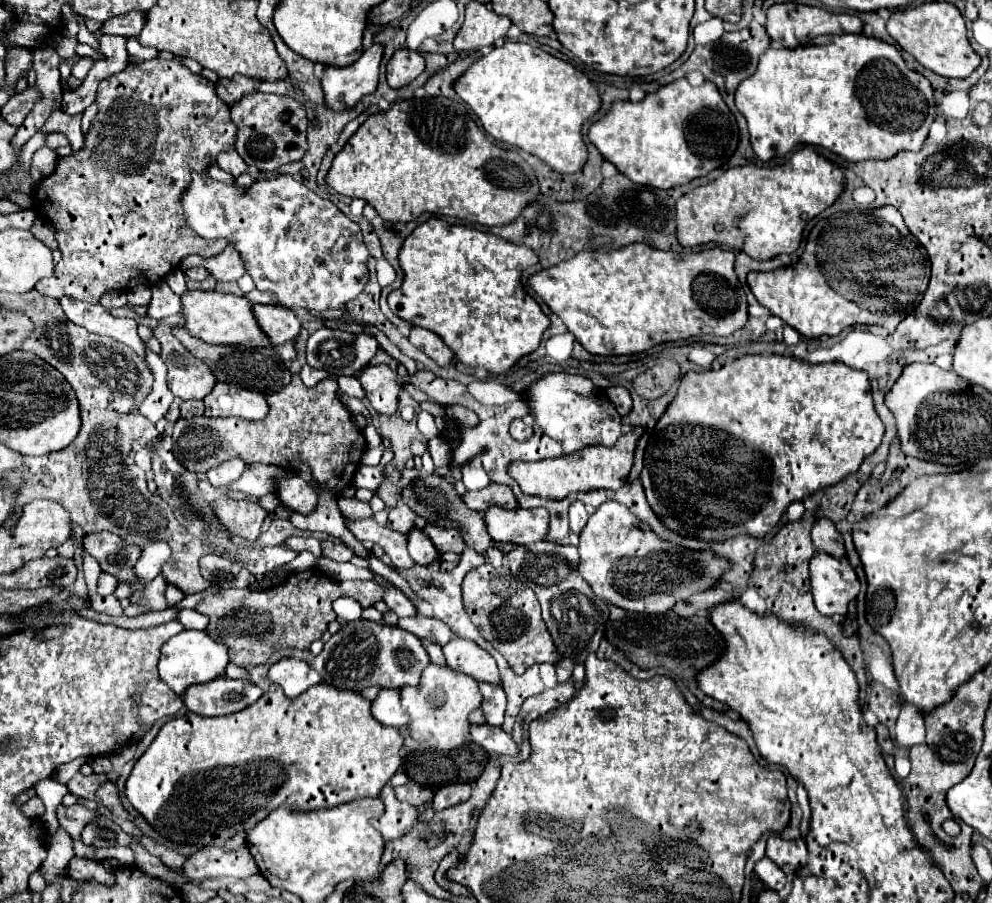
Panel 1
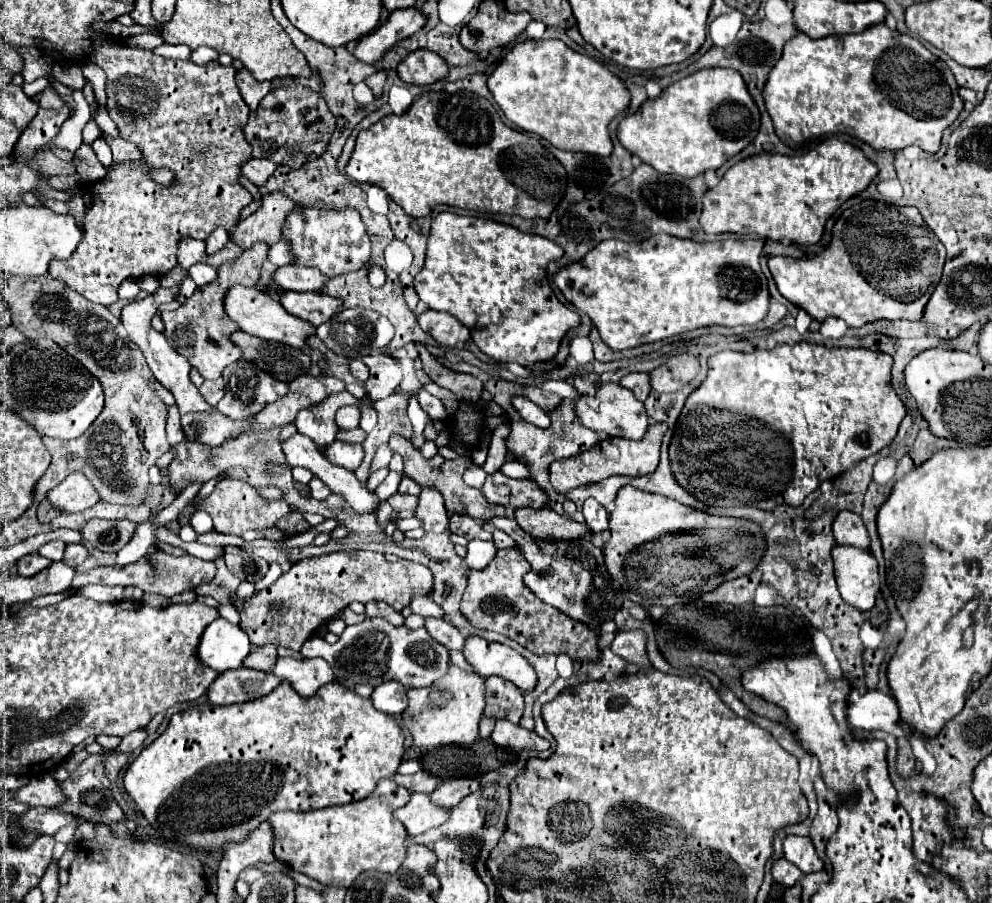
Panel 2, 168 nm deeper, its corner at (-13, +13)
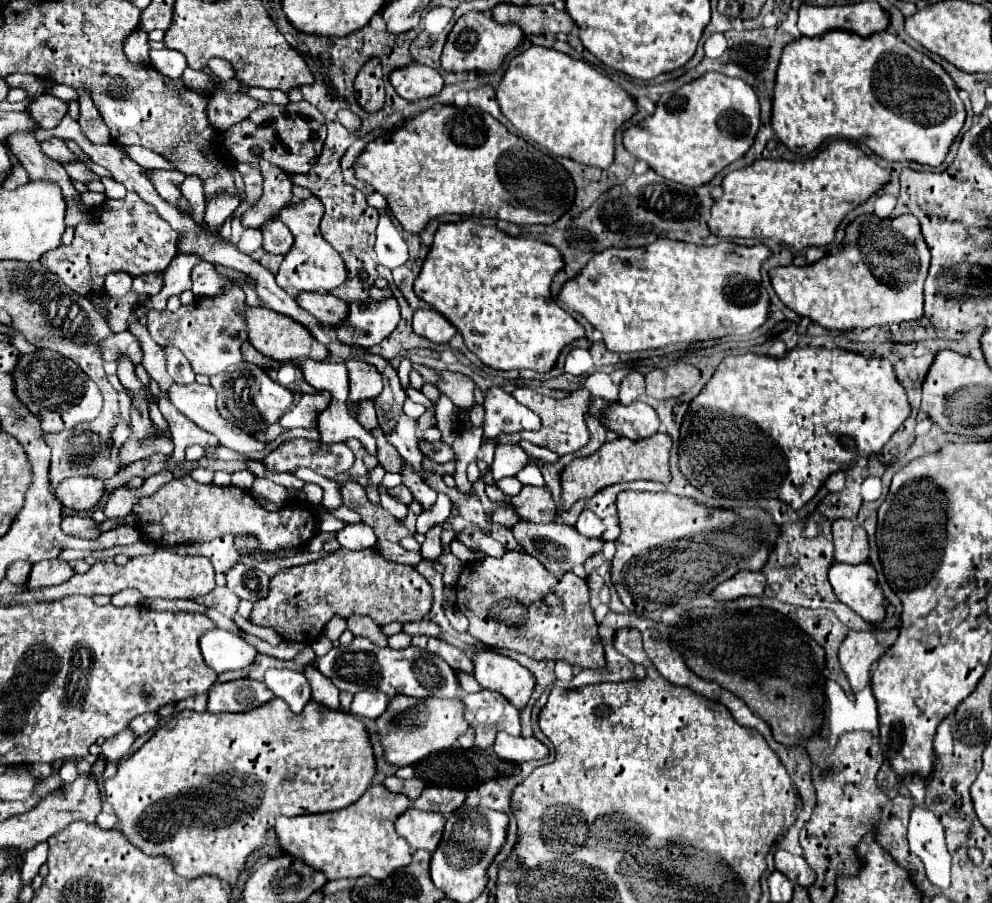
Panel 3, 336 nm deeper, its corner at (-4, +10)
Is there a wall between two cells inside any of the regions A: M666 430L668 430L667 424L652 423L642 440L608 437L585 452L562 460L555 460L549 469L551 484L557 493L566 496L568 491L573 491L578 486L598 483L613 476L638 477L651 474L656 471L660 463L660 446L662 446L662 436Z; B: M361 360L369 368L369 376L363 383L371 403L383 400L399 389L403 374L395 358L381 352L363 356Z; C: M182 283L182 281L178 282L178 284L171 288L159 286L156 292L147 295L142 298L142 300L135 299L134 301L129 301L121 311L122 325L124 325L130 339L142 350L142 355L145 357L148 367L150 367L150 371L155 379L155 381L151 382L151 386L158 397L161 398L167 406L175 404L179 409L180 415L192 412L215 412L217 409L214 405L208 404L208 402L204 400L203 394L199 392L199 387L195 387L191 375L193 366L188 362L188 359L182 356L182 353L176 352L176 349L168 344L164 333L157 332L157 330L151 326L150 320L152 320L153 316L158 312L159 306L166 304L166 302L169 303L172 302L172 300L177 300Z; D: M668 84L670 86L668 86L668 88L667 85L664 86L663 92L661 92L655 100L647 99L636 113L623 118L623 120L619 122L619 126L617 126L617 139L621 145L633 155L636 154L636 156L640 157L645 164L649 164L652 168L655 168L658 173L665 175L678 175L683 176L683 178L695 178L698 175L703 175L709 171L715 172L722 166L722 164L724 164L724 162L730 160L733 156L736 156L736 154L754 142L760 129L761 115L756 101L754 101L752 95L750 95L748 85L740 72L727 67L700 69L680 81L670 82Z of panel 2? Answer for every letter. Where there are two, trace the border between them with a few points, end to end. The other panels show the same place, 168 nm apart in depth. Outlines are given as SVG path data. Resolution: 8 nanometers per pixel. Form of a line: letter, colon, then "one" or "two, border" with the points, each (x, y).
A: one
B: one
C: two, border (155, 381), (159, 381), (171, 393), (175, 403)
D: one

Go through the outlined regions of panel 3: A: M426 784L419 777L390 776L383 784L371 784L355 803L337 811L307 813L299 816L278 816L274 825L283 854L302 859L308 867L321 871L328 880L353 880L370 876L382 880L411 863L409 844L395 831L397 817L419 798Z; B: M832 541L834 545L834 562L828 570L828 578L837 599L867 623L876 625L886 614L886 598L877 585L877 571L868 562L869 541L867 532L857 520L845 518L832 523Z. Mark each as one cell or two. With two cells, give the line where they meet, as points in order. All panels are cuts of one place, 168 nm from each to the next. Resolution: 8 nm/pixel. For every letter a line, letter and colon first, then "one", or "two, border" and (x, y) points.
A: two, border (384, 784), (389, 791), (400, 792), (412, 801)
B: two, border (834, 561), (837, 560), (848, 564), (867, 562)

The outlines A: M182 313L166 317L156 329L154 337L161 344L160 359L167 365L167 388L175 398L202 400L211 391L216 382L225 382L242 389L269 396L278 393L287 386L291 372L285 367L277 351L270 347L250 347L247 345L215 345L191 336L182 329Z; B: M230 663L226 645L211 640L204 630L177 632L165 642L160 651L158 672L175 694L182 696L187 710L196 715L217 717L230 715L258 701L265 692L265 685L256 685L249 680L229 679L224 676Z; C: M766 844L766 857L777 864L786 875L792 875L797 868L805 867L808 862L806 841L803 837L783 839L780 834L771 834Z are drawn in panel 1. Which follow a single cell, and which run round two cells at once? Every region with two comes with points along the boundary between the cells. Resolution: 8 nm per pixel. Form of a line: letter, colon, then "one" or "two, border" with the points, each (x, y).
A: two, border (181, 327), (176, 326), (171, 333), (188, 352), (199, 359), (210, 370), (216, 381)
B: two, border (223, 676), (219, 675), (205, 682), (191, 684), (182, 693), (182, 696)
C: one

